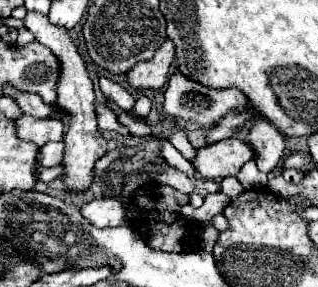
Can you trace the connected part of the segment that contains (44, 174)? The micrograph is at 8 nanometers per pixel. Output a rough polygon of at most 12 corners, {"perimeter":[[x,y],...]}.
{"perimeter":[[63,164],[55,168],[37,166],[37,178],[53,182],[63,174]]}

